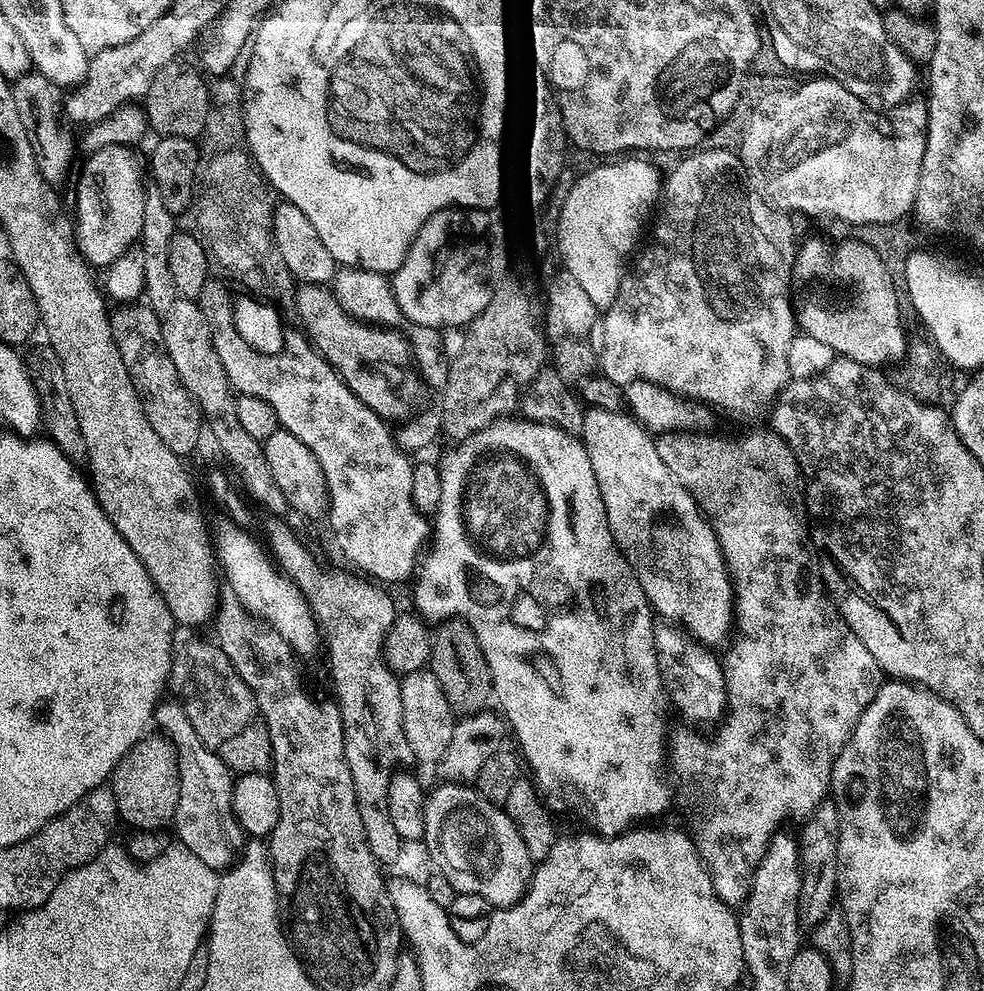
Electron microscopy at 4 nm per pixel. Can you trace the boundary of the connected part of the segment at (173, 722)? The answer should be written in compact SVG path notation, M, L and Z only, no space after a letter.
M168 698L156 705L154 724L155 727L160 727L157 729L166 734L176 747L180 793L174 821L175 839L180 839L177 841L188 848L190 854L198 854L198 858L202 858L206 866L217 870L227 869L238 856L238 844L236 848L228 833L231 828L237 827L236 818L229 808L230 784L229 781L224 781L230 776L228 768L220 763L217 753L207 748L202 738L198 738L194 726L190 726L190 718L186 718L186 710L182 710L175 699Z

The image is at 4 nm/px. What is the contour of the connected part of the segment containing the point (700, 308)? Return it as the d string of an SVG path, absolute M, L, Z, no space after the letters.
M707 148L685 155L688 157L669 176L667 173L664 196L666 200L668 198L668 203L664 206L665 216L656 228L656 240L664 247L664 257L657 264L650 265L641 276L636 276L633 280L632 277L625 279L616 295L616 301L603 313L604 353L599 353L598 364L607 380L621 386L633 384L637 379L648 380L652 384L661 384L663 388L678 392L685 398L703 402L713 409L716 407L725 408L728 412L756 412L763 404L769 405L790 380L786 350L790 348L792 339L798 335L797 313L792 307L790 295L798 239L796 240L796 232L792 229L791 222L787 220L789 217L769 204L755 187L743 184L746 172L739 155L733 149L731 152L728 148Z

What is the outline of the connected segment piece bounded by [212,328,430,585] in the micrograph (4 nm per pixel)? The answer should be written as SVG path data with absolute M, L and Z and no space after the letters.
M213 328L212 331L216 334L212 339L214 344L224 344L224 352L228 352L228 356L224 356L224 360L228 360L226 374L237 379L235 391L241 397L257 396L258 399L265 400L276 411L275 423L294 434L294 438L306 442L314 458L318 458L318 466L322 466L324 485L328 487L326 521L328 520L333 534L336 535L336 544L340 547L341 554L353 564L349 565L357 573L385 585L396 584L408 575L411 577L417 571L418 557L429 539L430 524L412 505L414 464L400 453L401 447L394 441L393 433L388 433L389 425L344 385L340 375L325 362L319 352L314 356L290 356L287 352L280 351L273 356L260 356L258 360L255 351L242 352L242 337L236 340L238 336L228 336L224 328Z

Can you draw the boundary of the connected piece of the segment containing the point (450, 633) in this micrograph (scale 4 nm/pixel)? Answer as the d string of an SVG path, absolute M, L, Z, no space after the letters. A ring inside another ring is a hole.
M448 620L439 625L440 633L431 637L432 652L430 669L437 678L438 686L448 697L451 709L468 707L473 713L483 712L493 699L492 675L490 666L482 654L482 646L478 646L478 638L473 635L468 624L461 620ZM472 684L472 696L460 692L460 688L468 688Z

